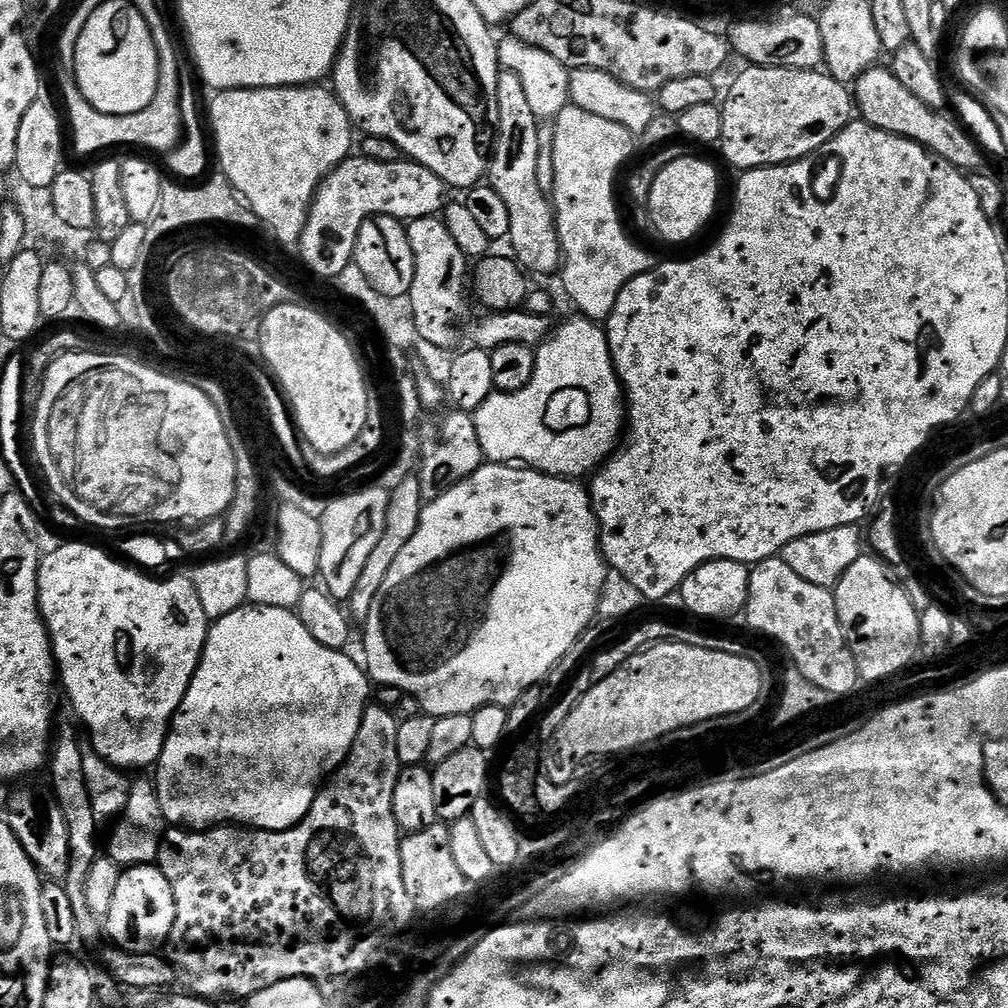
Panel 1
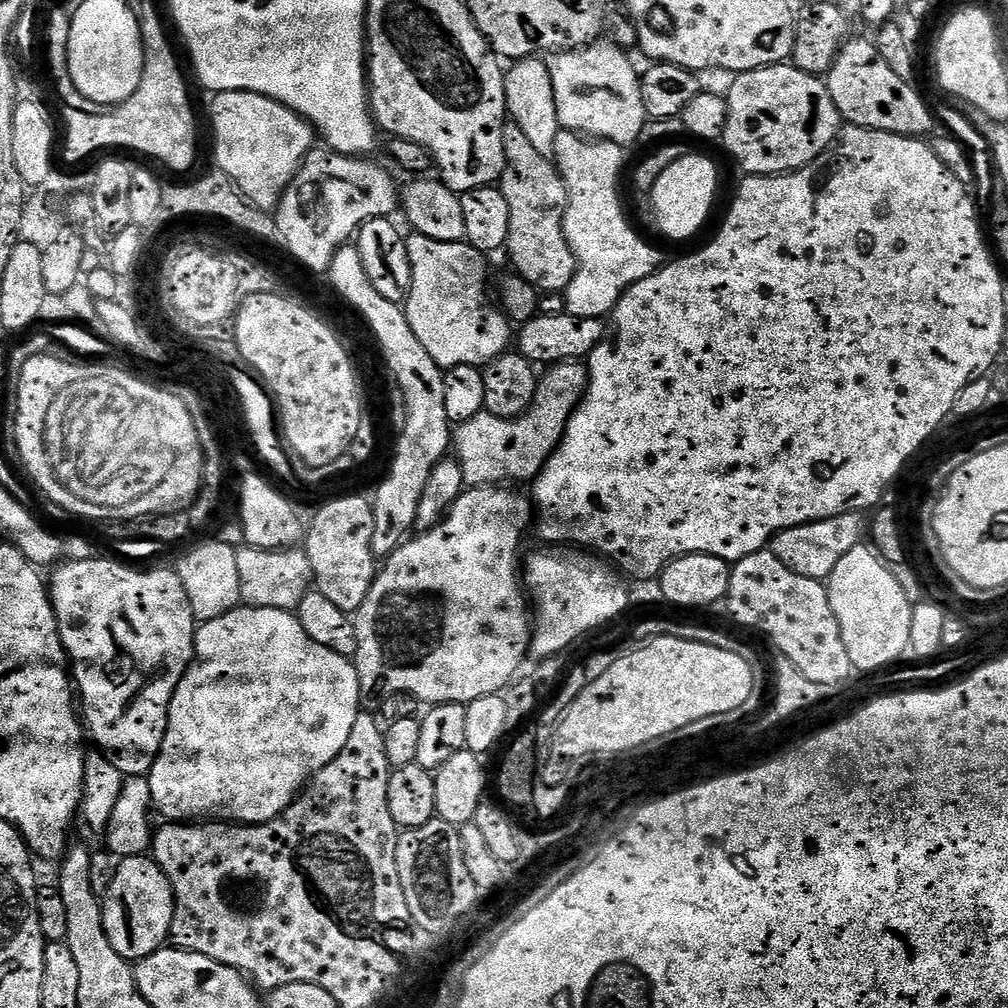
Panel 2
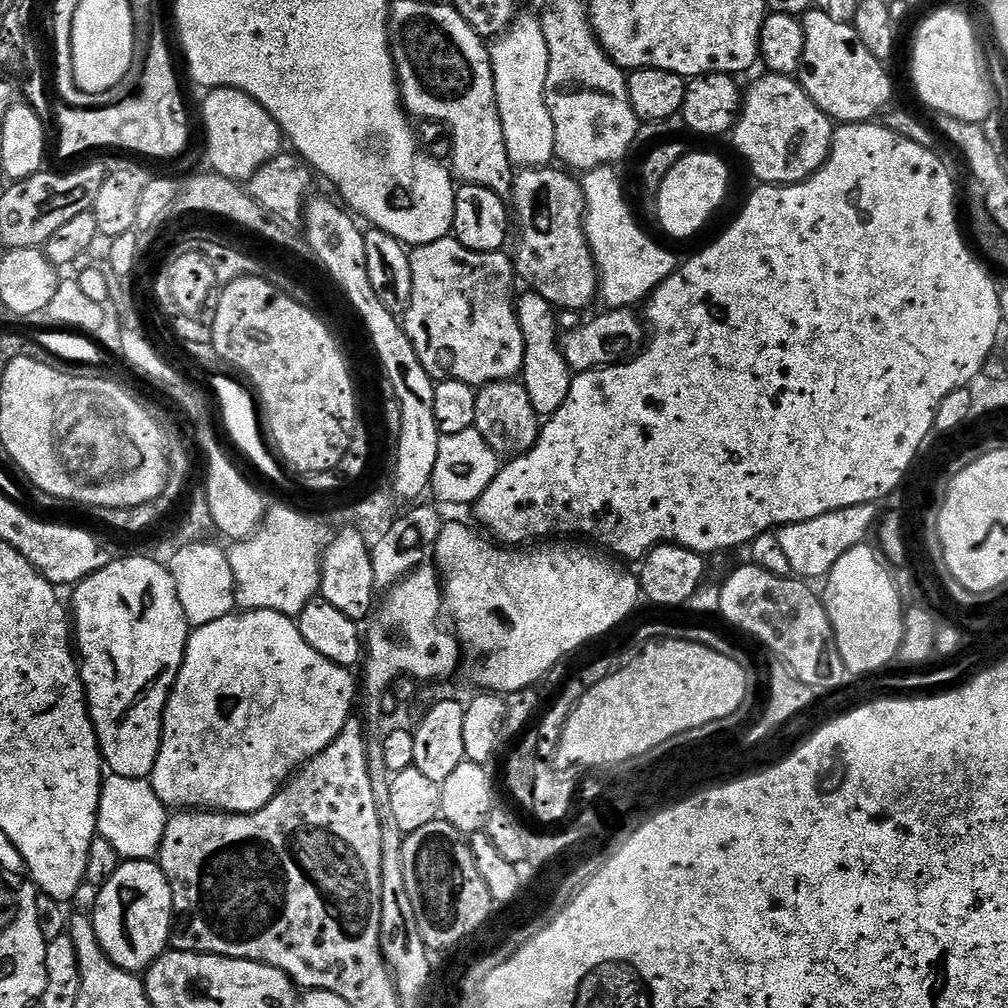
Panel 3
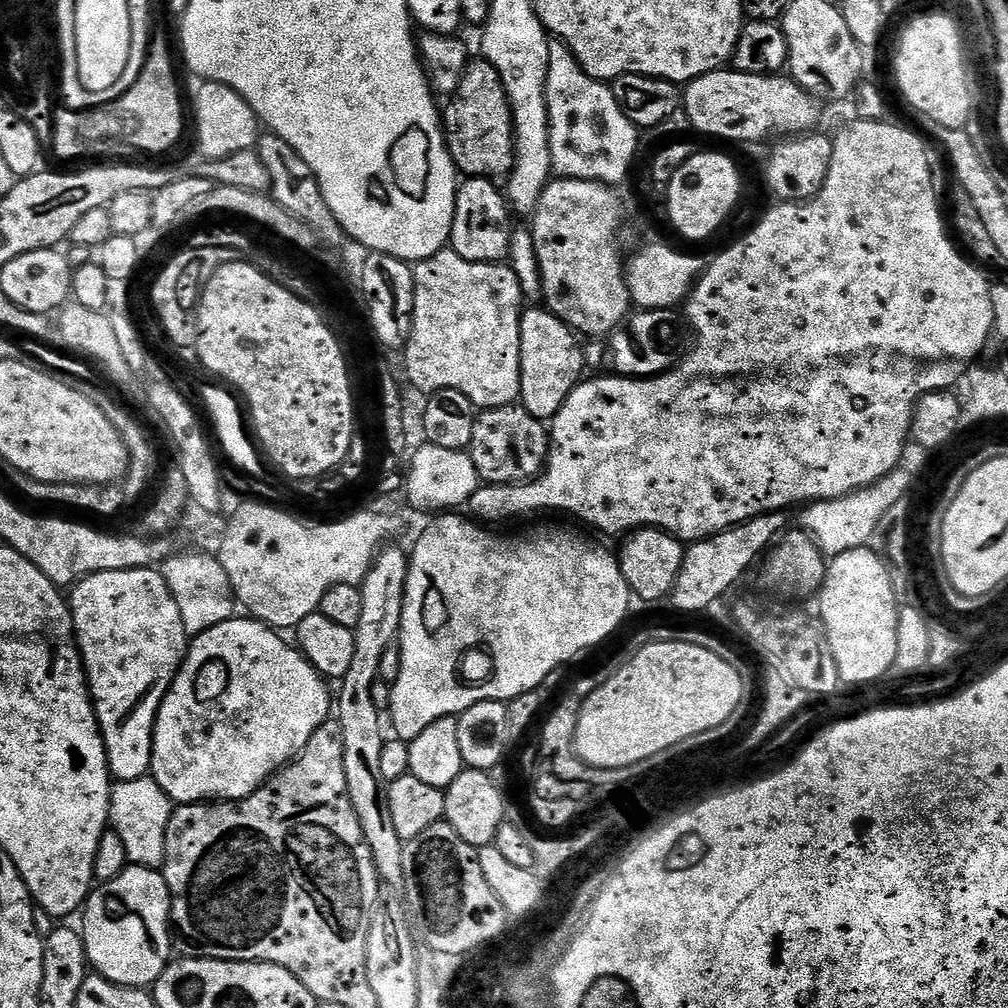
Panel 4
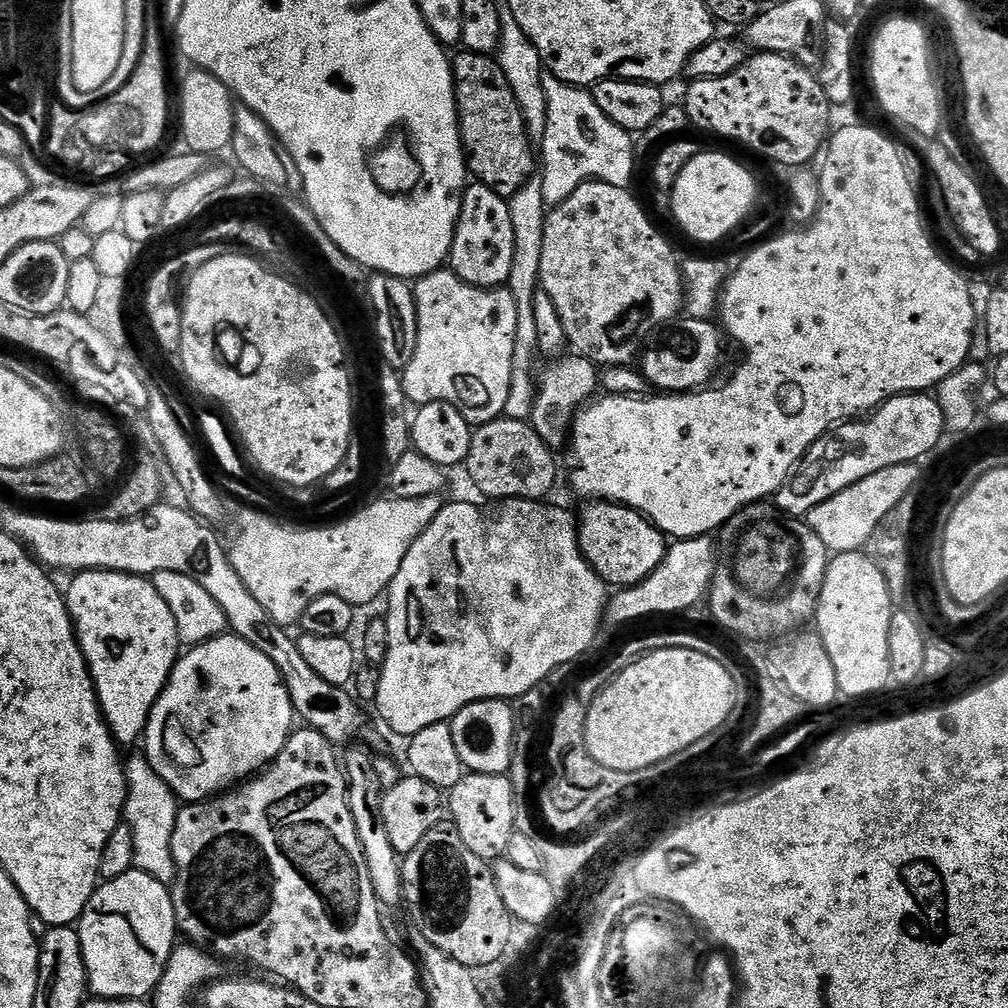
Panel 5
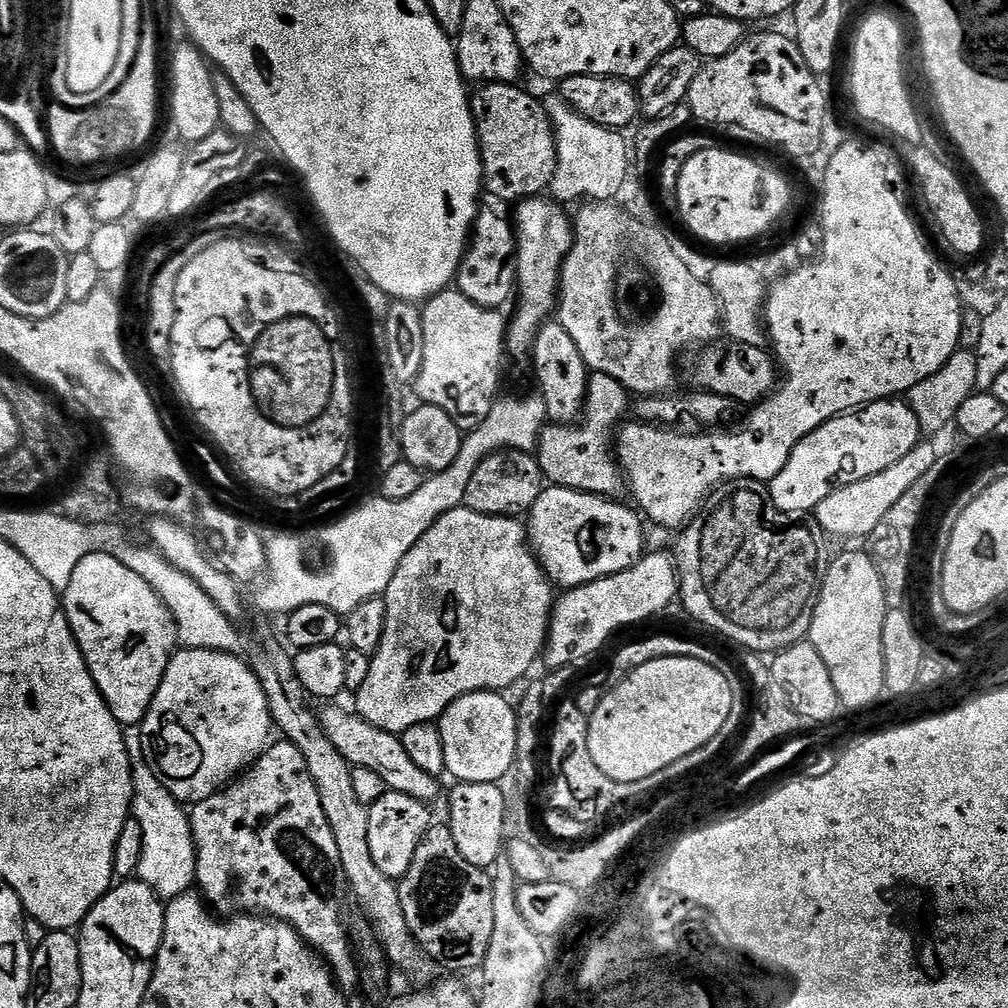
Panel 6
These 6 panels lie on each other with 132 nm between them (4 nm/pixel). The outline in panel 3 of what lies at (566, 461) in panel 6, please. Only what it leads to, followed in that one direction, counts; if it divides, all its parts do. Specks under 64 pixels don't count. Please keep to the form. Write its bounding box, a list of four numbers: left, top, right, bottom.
[516,290,573,418]

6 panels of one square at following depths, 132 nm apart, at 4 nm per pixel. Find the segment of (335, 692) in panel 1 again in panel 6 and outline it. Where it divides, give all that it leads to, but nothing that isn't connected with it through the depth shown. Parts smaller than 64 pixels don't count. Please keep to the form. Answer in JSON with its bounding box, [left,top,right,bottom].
[140,648,274,806]

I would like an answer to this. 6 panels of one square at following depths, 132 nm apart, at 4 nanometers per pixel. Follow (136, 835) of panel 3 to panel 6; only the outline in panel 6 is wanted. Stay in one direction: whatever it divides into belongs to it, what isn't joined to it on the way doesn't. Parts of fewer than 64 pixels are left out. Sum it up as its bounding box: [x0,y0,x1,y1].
[124,728,196,902]

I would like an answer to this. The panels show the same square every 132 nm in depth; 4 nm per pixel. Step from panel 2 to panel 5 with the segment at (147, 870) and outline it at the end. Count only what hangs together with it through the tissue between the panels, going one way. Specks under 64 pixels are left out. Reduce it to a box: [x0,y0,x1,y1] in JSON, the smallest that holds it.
[78,870,178,1000]

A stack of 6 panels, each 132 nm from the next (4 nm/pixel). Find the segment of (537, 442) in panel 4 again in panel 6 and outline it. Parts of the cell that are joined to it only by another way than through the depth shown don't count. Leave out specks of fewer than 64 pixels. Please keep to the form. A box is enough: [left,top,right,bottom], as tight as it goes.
[463,450,545,516]

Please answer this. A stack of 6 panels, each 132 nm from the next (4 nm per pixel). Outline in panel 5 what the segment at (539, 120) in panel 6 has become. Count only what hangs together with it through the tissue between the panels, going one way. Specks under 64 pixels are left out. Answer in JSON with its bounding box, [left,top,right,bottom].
[451,50,538,198]

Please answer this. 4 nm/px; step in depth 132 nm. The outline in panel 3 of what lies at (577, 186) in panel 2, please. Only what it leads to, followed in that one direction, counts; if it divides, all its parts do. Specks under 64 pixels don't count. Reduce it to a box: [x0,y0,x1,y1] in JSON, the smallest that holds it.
[580,166,678,310]

